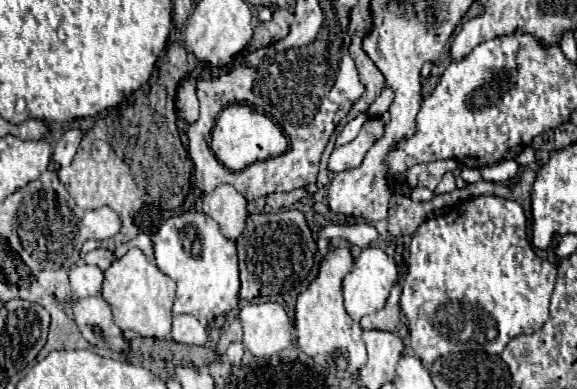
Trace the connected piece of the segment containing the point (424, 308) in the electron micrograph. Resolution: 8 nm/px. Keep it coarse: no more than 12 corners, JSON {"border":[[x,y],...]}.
{"border":[[524,210],[422,222],[400,298],[428,366],[548,320],[556,266]]}

